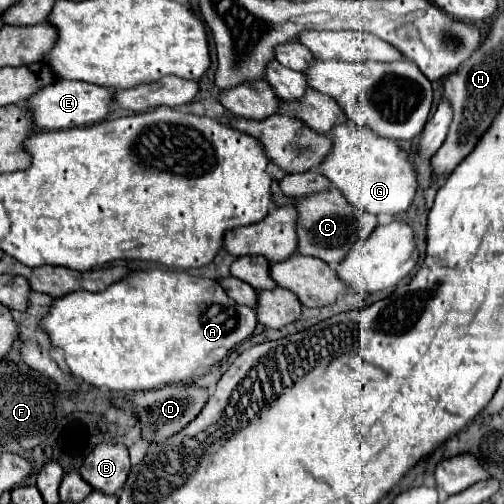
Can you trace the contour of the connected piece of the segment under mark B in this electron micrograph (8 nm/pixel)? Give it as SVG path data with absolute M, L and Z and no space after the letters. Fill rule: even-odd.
M109 442L97 444L79 468L81 478L105 494L117 494L123 488L129 470L131 462L127 446Z

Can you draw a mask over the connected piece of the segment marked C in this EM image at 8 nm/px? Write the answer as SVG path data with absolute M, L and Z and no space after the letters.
M327 188L323 192L297 198L297 214L297 252L303 256L321 258L329 266L341 262L341 258L345 258L345 254L349 254L349 250L361 242L361 238L367 238L377 226L375 216L365 210L357 210L351 202L345 202L337 188Z

